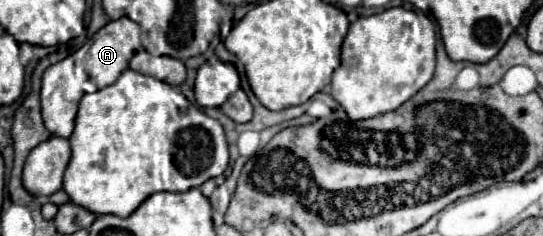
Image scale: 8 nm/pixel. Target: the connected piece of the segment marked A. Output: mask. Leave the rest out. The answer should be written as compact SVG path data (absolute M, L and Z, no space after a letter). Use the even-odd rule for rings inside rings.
M118 18L100 28L78 52L70 54L62 62L46 68L42 76L42 118L44 126L54 134L68 138L74 130L74 118L78 102L86 92L102 90L116 82L116 78L128 68L134 52L140 50L140 26L130 18Z

